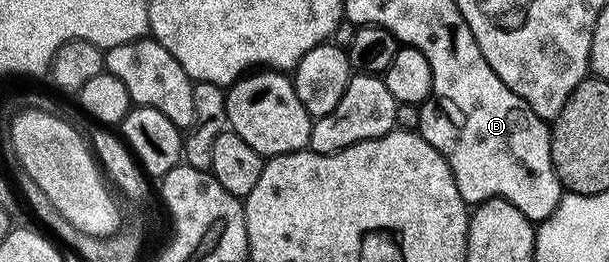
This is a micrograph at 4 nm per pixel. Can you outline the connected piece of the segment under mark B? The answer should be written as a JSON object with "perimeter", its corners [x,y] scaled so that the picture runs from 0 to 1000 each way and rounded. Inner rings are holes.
{"perimeter":[[[711,210],[706,214],[704,237],[711,260],[711,317],[716,351],[731,355],[731,370],[721,374],[718,401],[704,401],[693,424],[688,504],[691,519],[701,531],[701,546],[708,546],[708,561],[714,561],[714,576],[721,576],[721,592],[731,599],[745,660],[747,698],[752,702],[759,760],[770,790],[791,782],[796,767],[831,767],[846,790],[852,790],[852,805],[859,805],[859,821],[872,847],[893,851],[900,844],[906,813],[918,790],[924,748],[924,695],[915,664],[915,641],[908,618],[908,511],[903,466],[888,447],[878,420],[870,416],[869,397],[859,374],[839,351],[826,317],[826,302],[819,302],[810,282],[810,260],[796,233],[777,248],[768,210],[759,210],[759,218],[716,218]]]}

